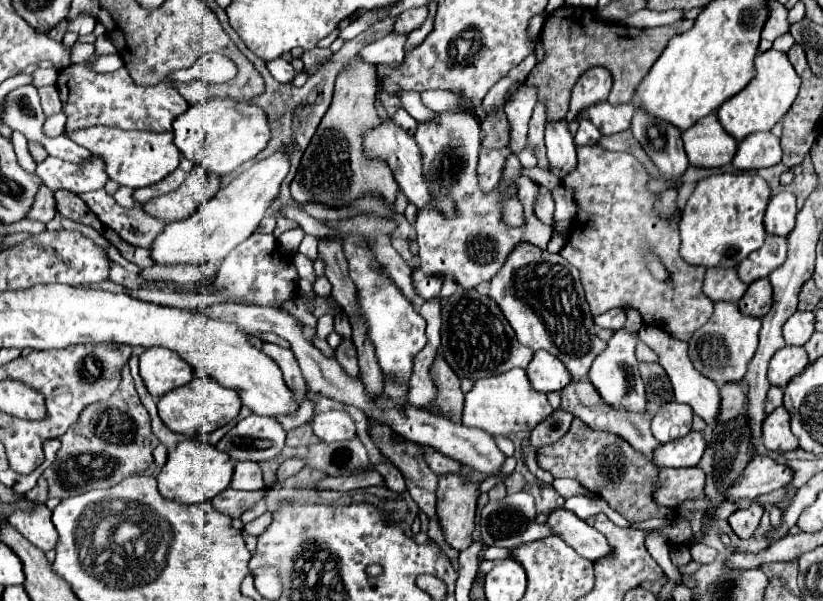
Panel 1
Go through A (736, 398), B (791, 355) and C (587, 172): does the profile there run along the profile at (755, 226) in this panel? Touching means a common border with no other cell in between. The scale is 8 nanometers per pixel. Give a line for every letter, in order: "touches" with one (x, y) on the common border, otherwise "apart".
A: apart
B: apart
C: touches (680, 245)

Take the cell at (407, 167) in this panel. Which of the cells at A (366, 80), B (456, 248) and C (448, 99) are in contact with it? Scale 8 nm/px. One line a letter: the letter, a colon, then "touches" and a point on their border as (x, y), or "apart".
A: touches (378, 157)
B: touches (421, 169)
C: apart

